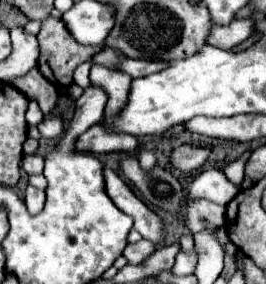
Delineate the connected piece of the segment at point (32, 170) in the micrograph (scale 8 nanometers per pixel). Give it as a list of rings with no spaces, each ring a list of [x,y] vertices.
[[[24,154],[24,158],[22,158],[22,168],[24,168],[28,174],[40,174],[42,168],[44,168],[44,158],[38,156],[38,154]]]

